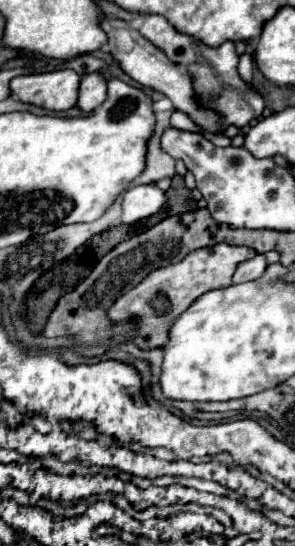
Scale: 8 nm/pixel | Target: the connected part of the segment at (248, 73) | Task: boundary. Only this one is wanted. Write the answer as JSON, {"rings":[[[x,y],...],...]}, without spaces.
{"rings":[[[248,52],[242,54],[242,56],[240,56],[240,64],[238,64],[238,72],[240,72],[240,76],[250,84],[253,83],[253,69],[253,57],[250,56]]]}

